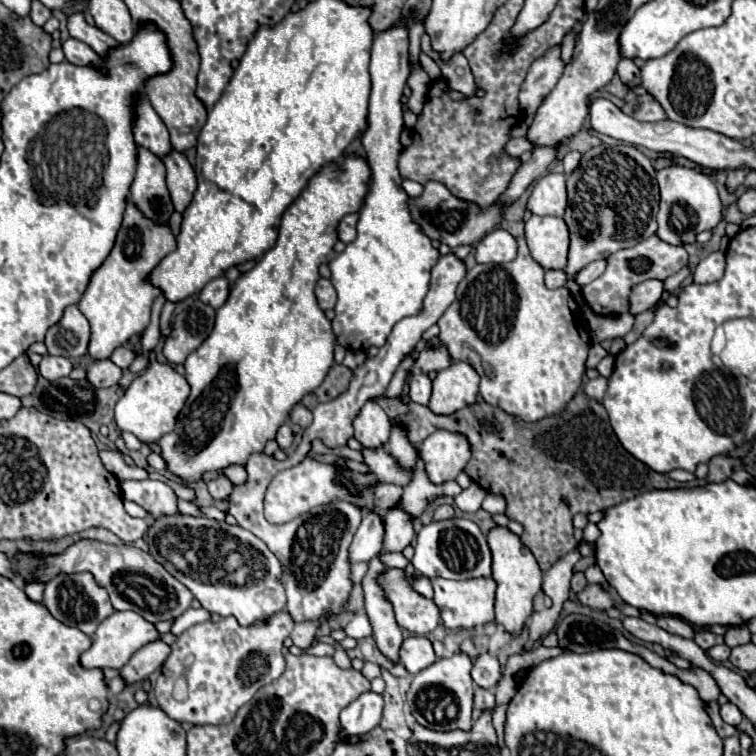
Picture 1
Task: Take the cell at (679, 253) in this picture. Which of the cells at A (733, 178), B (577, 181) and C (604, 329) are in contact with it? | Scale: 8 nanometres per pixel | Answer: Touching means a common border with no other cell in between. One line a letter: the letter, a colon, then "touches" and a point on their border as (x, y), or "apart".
A: apart
B: touches (631, 246)
C: touches (603, 315)

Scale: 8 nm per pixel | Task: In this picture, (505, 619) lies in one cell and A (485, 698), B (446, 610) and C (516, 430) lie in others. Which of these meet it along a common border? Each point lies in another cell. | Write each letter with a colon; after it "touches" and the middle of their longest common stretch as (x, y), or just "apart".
A: apart
B: touches (494, 597)
C: touches (532, 554)

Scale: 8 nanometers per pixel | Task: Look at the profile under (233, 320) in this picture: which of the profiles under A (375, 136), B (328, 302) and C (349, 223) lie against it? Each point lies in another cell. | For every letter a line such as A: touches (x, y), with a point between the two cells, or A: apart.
A: touches (333, 332)
B: touches (316, 297)
C: touches (339, 220)

